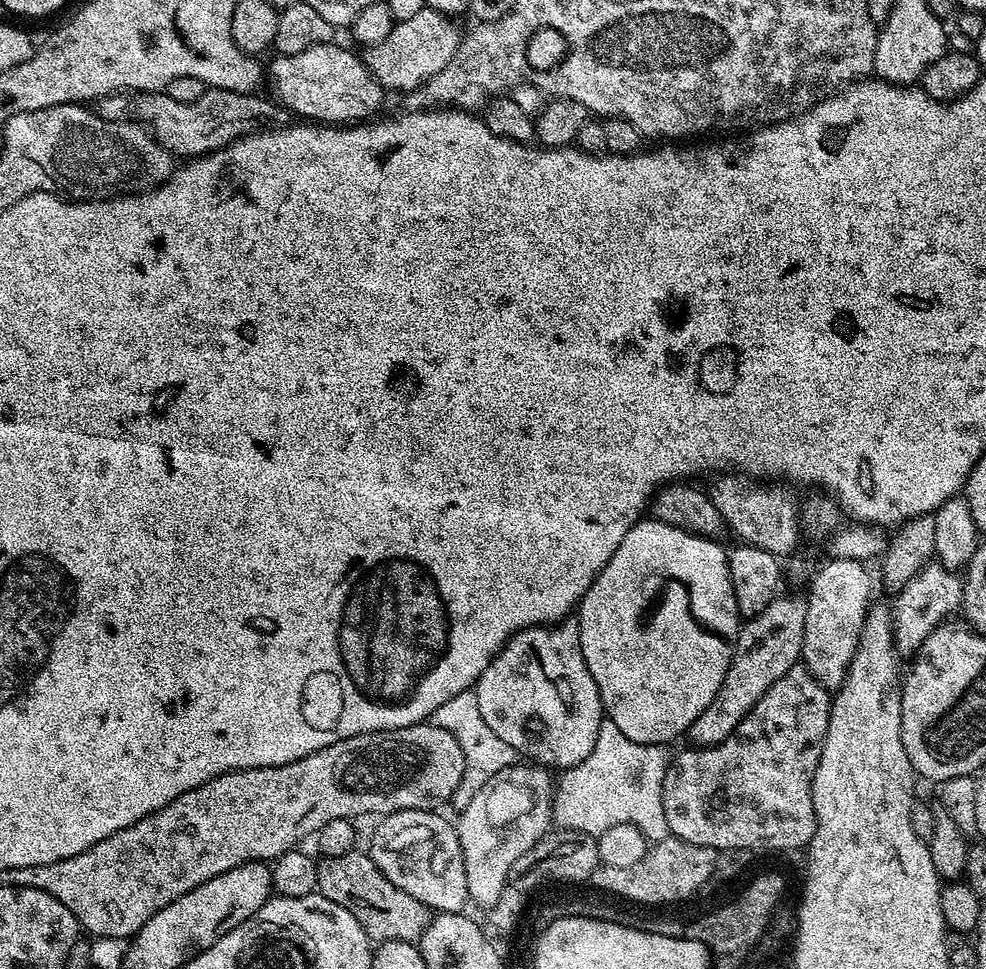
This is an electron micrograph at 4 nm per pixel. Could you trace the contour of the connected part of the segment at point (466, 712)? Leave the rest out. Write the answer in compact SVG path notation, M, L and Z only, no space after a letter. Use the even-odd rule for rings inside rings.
M469 690L462 694L454 694L454 698L450 698L450 702L442 702L442 706L438 706L438 710L434 710L430 722L434 726L454 734L454 738L458 738L458 746L462 746L464 773L462 782L458 786L458 790L454 790L450 801L451 807L454 806L453 809L459 810L470 806L470 798L474 798L474 794L478 794L478 790L482 790L482 786L486 786L486 782L490 782L490 778L494 778L500 772L505 772L506 769L517 763L516 751L510 746L506 746L506 742L502 742L502 738L498 738L498 734L494 734L494 730L490 730L490 726L486 726L482 713L478 711L478 698L475 691Z

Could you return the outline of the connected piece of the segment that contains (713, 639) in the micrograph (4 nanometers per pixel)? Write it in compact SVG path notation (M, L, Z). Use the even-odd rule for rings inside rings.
M641 518L641 520L639 520L639 522L626 534L626 538L622 538L622 542L618 546L618 550L614 550L610 562L606 562L606 566L603 570L596 575L596 580L590 586L590 590L586 590L586 594L581 598L578 605L578 619L580 622L580 649L582 650L582 658L586 658L586 666L590 670L590 674L598 686L598 694L600 695L600 701L604 707L605 717L612 720L614 726L618 726L618 730L622 730L622 734L626 734L626 738L630 738L634 742L642 742L643 744L663 744L665 746L671 745L671 740L676 740L679 736L683 737L685 733L687 733L688 727L694 722L694 718L698 718L698 714L702 714L706 710L706 706L710 706L710 702L714 702L714 694L718 694L718 690L726 678L726 670L732 661L732 649L736 647L736 639L738 638L738 634L742 627L742 617L738 610L738 606L734 602L734 586L730 586L728 552L726 551L726 548L723 548L723 546L720 545L720 542L717 542L715 539L707 536L694 536L686 530L664 524L660 520Z

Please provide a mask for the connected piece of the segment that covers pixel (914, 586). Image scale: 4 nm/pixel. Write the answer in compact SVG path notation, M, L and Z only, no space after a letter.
M928 562L920 572L914 574L903 589L895 593L894 611L892 613L892 643L899 655L911 657L930 638L930 634L938 625L949 619L951 612L959 613L964 603L964 582L953 569L944 568L938 562Z

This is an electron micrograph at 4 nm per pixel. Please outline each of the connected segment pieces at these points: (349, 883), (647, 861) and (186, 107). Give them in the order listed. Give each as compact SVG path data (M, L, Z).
M353 850L350 854L338 854L338 858L323 857L317 863L317 880L315 891L319 895L330 898L338 906L342 906L362 926L369 941L385 944L386 942L416 942L426 930L434 915L433 909L418 902L418 898L410 898L406 890L398 890L382 870L372 861L367 851Z
M657 840L634 866L603 865L598 867L590 880L592 884L597 884L601 893L612 893L622 900L672 906L677 903L675 900L690 899L704 883L711 881L717 853L717 849L710 846L698 846L685 840Z
M208 88L194 102L176 102L164 90L129 90L101 96L95 101L94 111L96 115L110 122L130 120L133 124L142 124L173 157L195 158L217 152L219 148L225 148L230 142L241 140L252 132L287 125L290 120L288 109L271 99L268 100L263 100L260 94L231 92L225 88Z

